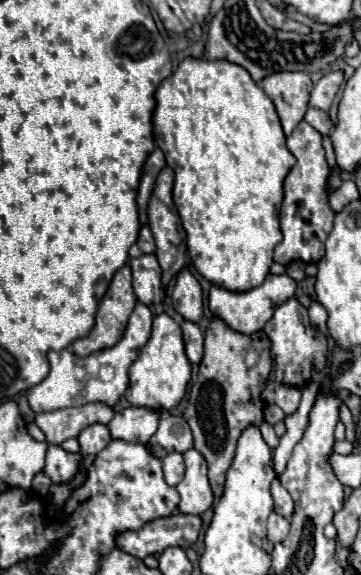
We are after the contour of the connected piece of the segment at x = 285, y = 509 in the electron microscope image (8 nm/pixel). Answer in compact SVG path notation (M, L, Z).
M279 478L273 480L271 484L271 494L273 494L273 500L275 500L275 512L285 516L287 520L291 520L291 514L293 514L293 498L289 496L289 492L281 486Z

